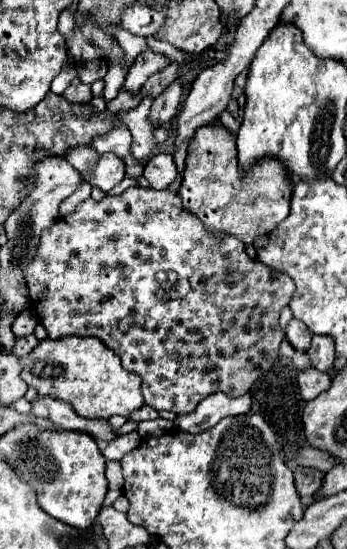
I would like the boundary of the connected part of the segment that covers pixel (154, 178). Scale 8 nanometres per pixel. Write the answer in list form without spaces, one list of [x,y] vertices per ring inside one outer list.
[[[156,154],[144,166],[144,178],[154,190],[166,190],[178,178],[174,158],[170,154]]]

